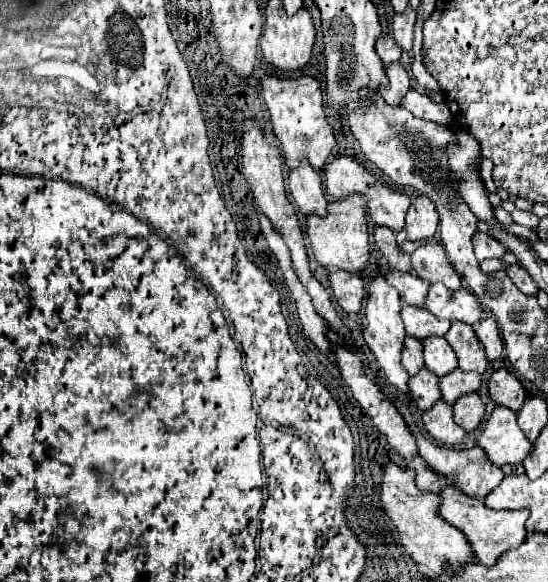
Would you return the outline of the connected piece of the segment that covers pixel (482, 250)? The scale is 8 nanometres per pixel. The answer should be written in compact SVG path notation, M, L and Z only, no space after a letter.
M481 232L475 234L473 246L475 246L475 256L479 262L485 258L503 258L507 252L507 248L499 240L495 240L491 234L481 234Z

